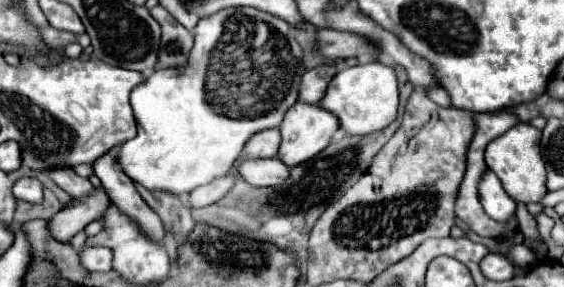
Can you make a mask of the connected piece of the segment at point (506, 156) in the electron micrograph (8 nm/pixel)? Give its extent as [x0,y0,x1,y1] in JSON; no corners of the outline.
[485,123,547,203]

